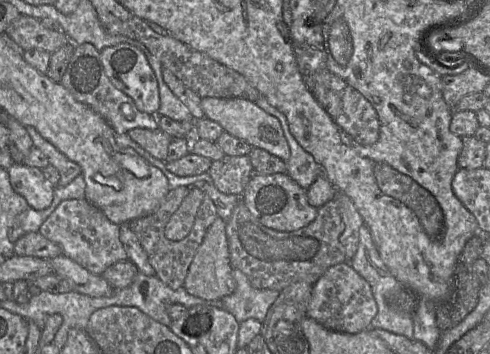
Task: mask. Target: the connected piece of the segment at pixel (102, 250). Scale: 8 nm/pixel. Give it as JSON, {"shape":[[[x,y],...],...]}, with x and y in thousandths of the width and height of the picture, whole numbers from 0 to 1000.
{"shape":[[[171,559],[127,568],[78,655],[118,689],[127,720],[184,771],[206,777],[222,751],[261,734],[257,706],[243,675],[243,647],[243,636],[229,630],[202,588]]]}

